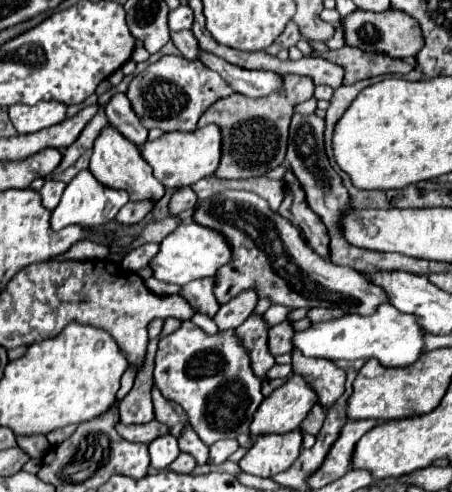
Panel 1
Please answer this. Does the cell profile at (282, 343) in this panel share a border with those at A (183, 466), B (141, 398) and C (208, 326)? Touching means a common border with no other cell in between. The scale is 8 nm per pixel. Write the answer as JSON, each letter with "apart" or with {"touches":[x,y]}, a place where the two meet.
{"A":"apart","B":"apart","C":"apart"}

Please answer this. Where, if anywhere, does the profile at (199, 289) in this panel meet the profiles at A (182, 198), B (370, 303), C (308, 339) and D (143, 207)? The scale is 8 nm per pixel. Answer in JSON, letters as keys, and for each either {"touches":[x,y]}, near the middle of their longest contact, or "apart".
{"A":"apart","B":{"touches":[214,294]},"C":"apart","D":"apart"}

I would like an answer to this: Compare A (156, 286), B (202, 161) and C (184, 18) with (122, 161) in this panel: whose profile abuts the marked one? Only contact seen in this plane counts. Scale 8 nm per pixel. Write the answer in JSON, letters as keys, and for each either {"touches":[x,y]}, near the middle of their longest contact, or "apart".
{"A":"apart","B":{"touches":[151,168]},"C":"apart"}

